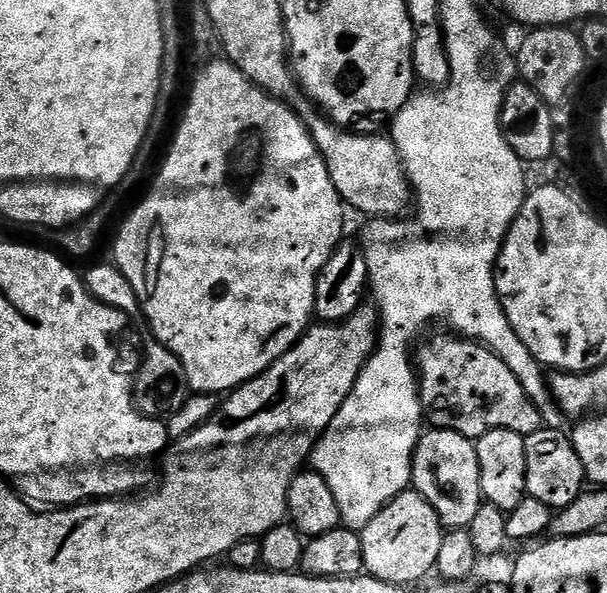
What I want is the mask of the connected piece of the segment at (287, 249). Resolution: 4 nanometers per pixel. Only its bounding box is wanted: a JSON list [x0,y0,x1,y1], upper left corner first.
[113,61,345,393]

